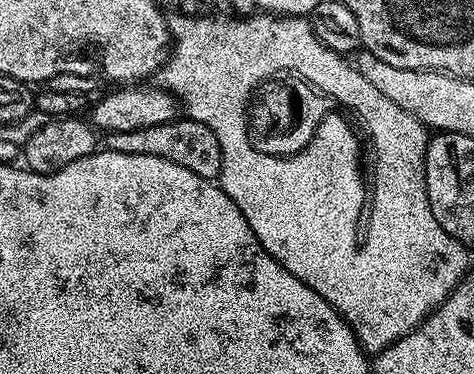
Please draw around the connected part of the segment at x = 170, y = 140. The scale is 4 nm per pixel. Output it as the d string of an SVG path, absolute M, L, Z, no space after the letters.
M184 116L167 124L139 128L138 131L106 133L103 142L108 149L115 152L127 152L135 156L159 156L163 160L183 164L183 168L195 172L195 176L210 180L220 179L221 165L225 159L219 148L219 140L215 140L215 132L211 132L207 124L199 124Z

